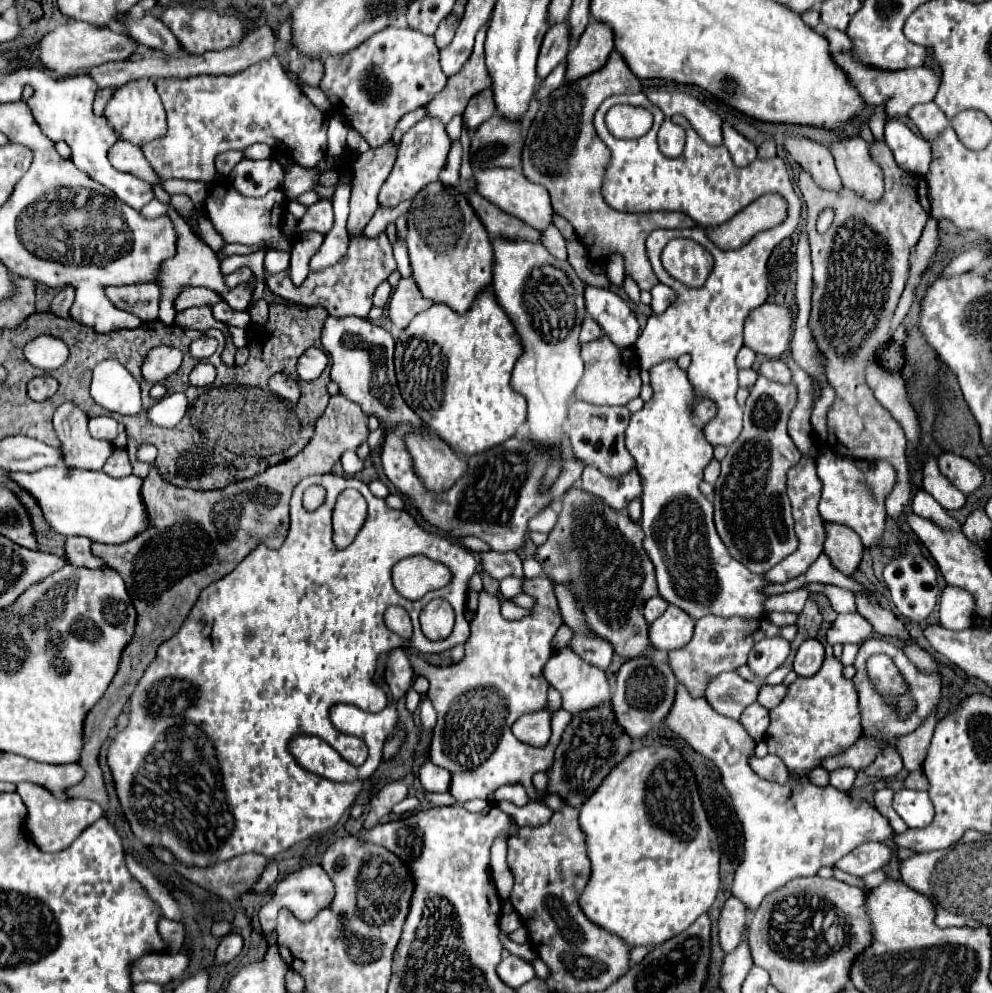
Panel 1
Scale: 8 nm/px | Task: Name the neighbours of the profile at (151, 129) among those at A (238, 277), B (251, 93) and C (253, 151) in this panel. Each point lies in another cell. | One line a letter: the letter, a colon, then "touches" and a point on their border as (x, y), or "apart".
A: apart
B: touches (165, 115)
C: apart

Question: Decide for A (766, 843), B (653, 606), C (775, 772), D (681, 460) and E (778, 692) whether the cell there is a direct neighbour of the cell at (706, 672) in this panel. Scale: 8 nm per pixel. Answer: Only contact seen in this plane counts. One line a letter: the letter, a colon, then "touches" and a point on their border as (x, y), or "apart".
A: touches (689, 691)
B: apart
C: apart
D: touches (730, 616)
E: apart

